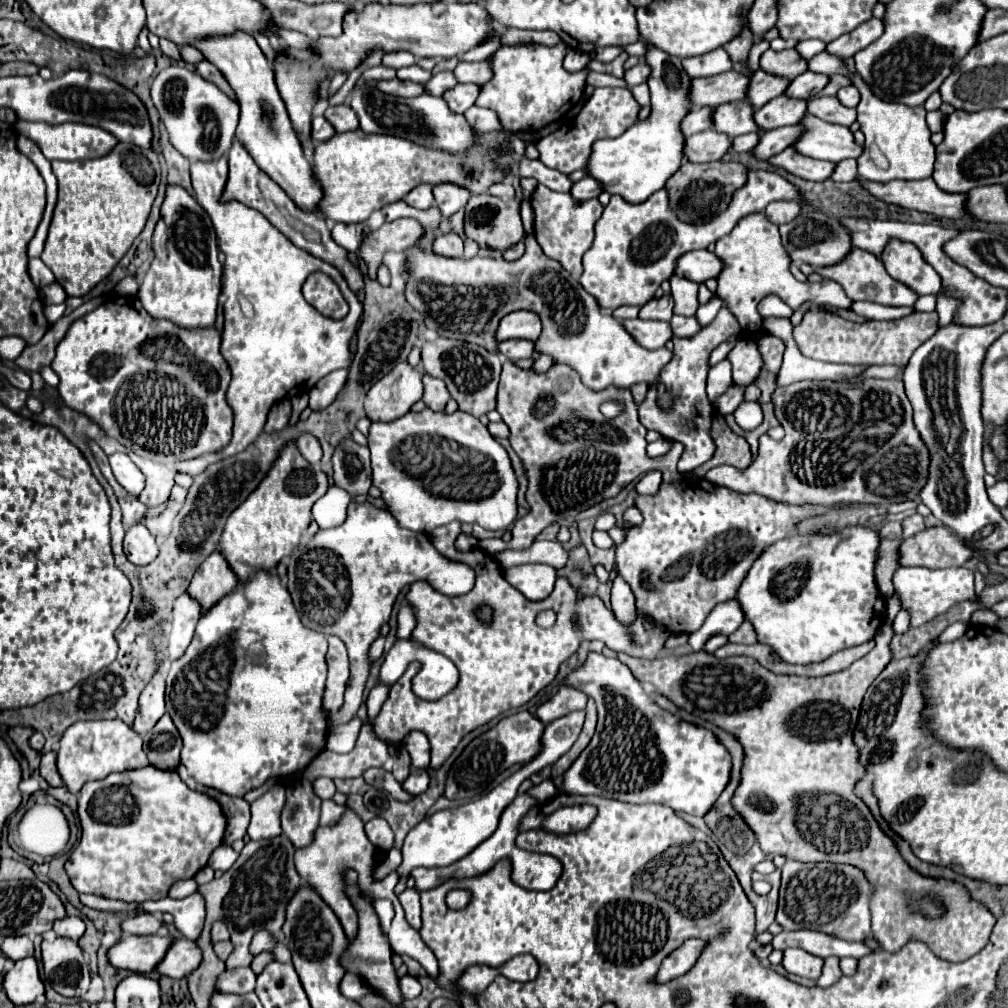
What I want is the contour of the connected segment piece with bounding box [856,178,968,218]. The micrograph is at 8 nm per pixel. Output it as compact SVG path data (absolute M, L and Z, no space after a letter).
M932 178L906 182L906 180L892 180L892 182L870 182L870 180L856 181L863 188L868 188L872 196L884 200L888 204L902 206L906 210L918 210L926 214L934 214L940 218L968 218L964 210L966 194L948 194L936 186Z

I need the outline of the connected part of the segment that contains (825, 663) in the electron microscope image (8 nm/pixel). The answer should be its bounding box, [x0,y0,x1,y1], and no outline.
[808,640,874,676]

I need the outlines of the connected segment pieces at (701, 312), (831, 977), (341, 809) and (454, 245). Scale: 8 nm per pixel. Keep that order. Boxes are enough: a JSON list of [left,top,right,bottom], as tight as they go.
[[698,296,724,328],[816,958,842,988],[320,798,346,826],[434,234,464,258]]

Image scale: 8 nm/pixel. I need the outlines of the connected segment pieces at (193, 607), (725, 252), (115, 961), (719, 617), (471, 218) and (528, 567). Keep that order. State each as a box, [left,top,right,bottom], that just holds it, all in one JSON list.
[[168,592,202,660],[714,212,852,332],[108,934,172,972],[688,600,744,652],[464,194,524,250],[504,564,556,600]]

